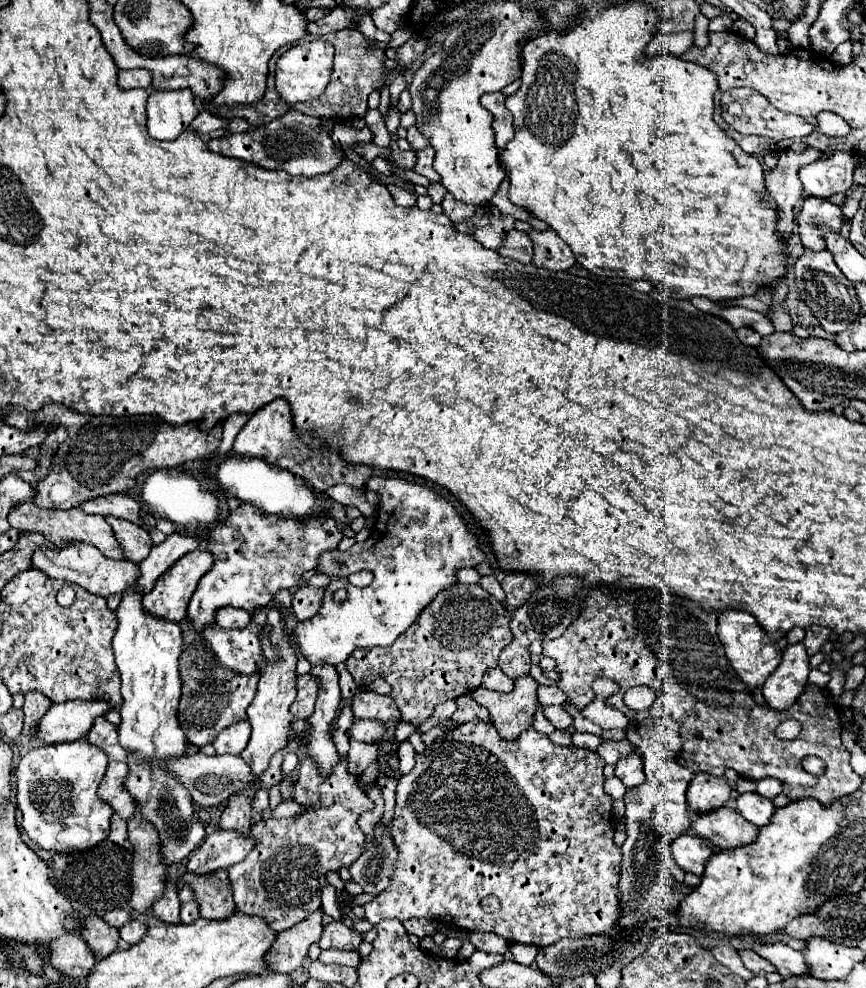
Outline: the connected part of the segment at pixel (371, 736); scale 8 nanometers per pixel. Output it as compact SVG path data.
M354 720L354 724L348 728L348 738L354 738L358 742L372 742L380 738L380 724L372 724L370 720Z

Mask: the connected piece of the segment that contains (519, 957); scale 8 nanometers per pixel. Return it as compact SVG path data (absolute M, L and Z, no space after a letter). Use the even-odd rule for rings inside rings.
M510 944L510 952L514 956L514 962L530 966L538 954L538 948L530 944Z

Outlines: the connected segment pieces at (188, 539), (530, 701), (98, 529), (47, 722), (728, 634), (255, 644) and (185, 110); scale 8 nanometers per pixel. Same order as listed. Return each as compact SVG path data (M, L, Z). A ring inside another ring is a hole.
M178 532L170 534L160 546L154 546L152 552L148 554L146 560L140 562L140 570L142 570L142 576L136 584L136 590L140 594L148 594L156 580L170 570L172 564L176 564L186 552L192 552L196 550L198 546L202 544L200 538L192 538L192 536L180 536Z
M522 676L514 682L510 694L480 688L470 696L476 704L490 710L490 720L504 740L516 740L524 730L532 728L534 712L538 710L536 688L538 682L534 678Z
M28 500L28 518L10 518L10 524L18 532L38 532L56 546L64 546L70 542L86 542L86 544L96 546L104 556L108 556L112 560L126 560L110 524L106 524L106 520L102 516L90 516L90 514L82 512L82 508L44 510L44 508L38 508L34 504L34 500Z
M70 700L62 704L52 704L44 720L40 720L40 732L36 738L46 744L74 742L84 738L94 720L104 716L112 706L104 700Z
M726 610L726 612L718 614L718 638L726 650L726 658L728 658L730 666L734 668L736 676L746 684L748 690L764 686L766 678L772 674L772 670L778 666L778 662L782 658L778 644L770 642L768 634L762 632L760 624L756 624L756 618L746 612Z
M252 622L244 630L224 630L214 624L208 632L204 632L204 636L208 636L220 664L238 674L254 674L256 668L264 664L264 656L260 656L258 632L260 628L256 630Z
M188 88L180 92L152 92L148 98L148 134L156 140L176 140L198 116L198 112L200 106L196 106L196 100Z

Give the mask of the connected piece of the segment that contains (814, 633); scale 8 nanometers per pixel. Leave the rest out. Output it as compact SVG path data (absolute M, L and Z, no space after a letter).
M808 628L806 636L804 636L804 648L808 656L814 656L816 652L820 652L820 648L828 642L828 628Z

